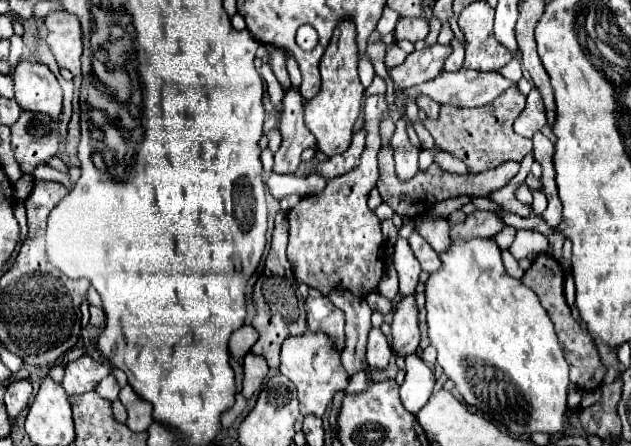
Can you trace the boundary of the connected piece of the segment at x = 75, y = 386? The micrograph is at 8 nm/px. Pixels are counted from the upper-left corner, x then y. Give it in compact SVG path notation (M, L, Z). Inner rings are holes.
M82 356L78 360L72 360L64 366L66 374L62 380L62 388L66 394L82 394L88 390L94 390L102 378L106 378L112 370L114 364L108 360L92 358L92 356Z

